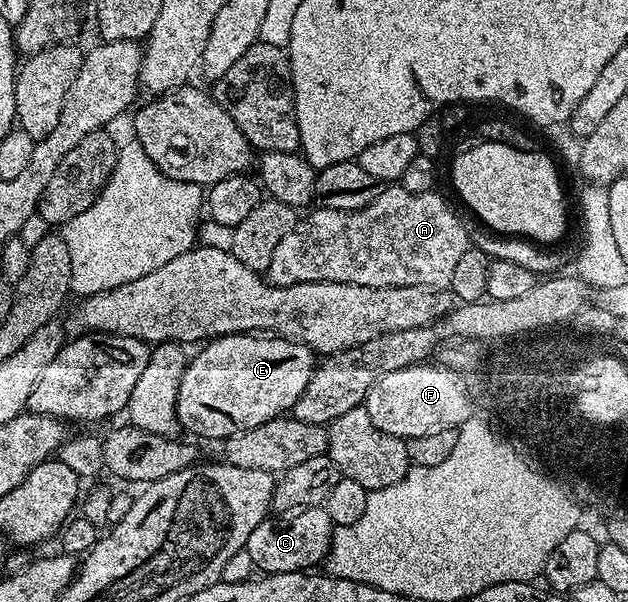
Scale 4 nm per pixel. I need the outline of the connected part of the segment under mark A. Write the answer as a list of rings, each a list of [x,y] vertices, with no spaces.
[[[399,185],[389,186],[387,189],[381,190],[376,196],[375,201],[370,205],[366,205],[357,211],[339,211],[338,209],[330,209],[329,207],[320,207],[316,211],[309,210],[308,216],[301,218],[293,225],[292,231],[286,233],[282,237],[282,241],[278,241],[276,248],[273,249],[273,255],[270,257],[269,267],[266,272],[268,282],[273,283],[275,287],[290,287],[299,283],[353,283],[354,285],[362,285],[363,287],[438,287],[443,288],[445,285],[451,284],[452,274],[458,265],[458,261],[462,261],[462,257],[470,250],[468,243],[468,231],[460,224],[460,219],[454,212],[448,208],[448,203],[442,196],[436,195],[435,190],[426,193],[406,193],[406,189]]]

